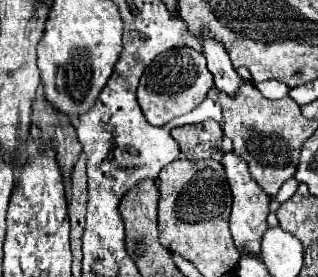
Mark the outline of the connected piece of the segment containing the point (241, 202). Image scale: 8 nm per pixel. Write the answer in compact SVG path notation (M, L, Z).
M224 154L222 164L226 168L226 176L228 176L228 184L234 196L234 204L232 204L232 214L230 214L230 232L234 238L234 244L238 248L240 254L250 254L260 258L260 240L262 234L268 230L266 224L266 216L268 216L268 202L270 198L264 194L264 190L252 180L248 166L242 158L238 158L236 154Z

